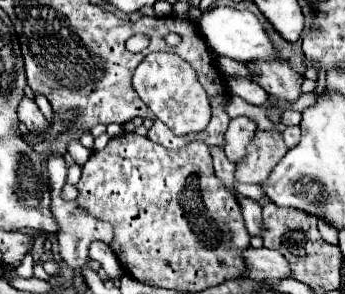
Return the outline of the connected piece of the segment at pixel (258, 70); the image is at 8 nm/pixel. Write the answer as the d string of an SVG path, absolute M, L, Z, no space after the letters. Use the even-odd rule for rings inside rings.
M271 59L269 63L245 63L251 79L269 95L295 101L301 95L303 77L295 73L285 59Z

